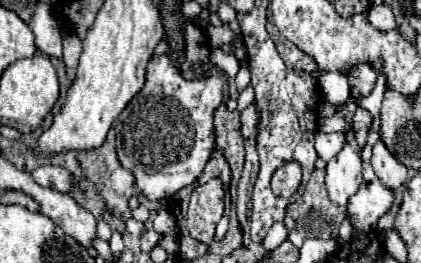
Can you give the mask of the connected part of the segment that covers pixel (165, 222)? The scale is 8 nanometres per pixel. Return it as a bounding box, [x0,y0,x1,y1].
[153,210,179,236]

